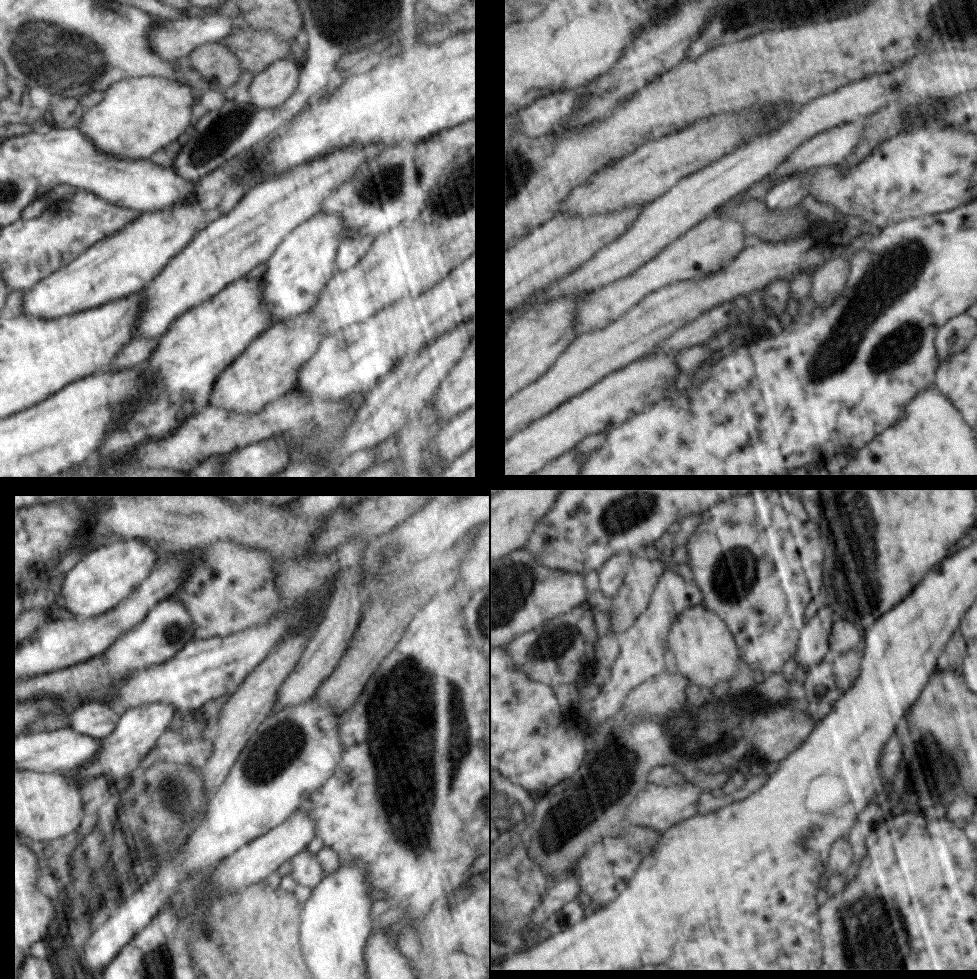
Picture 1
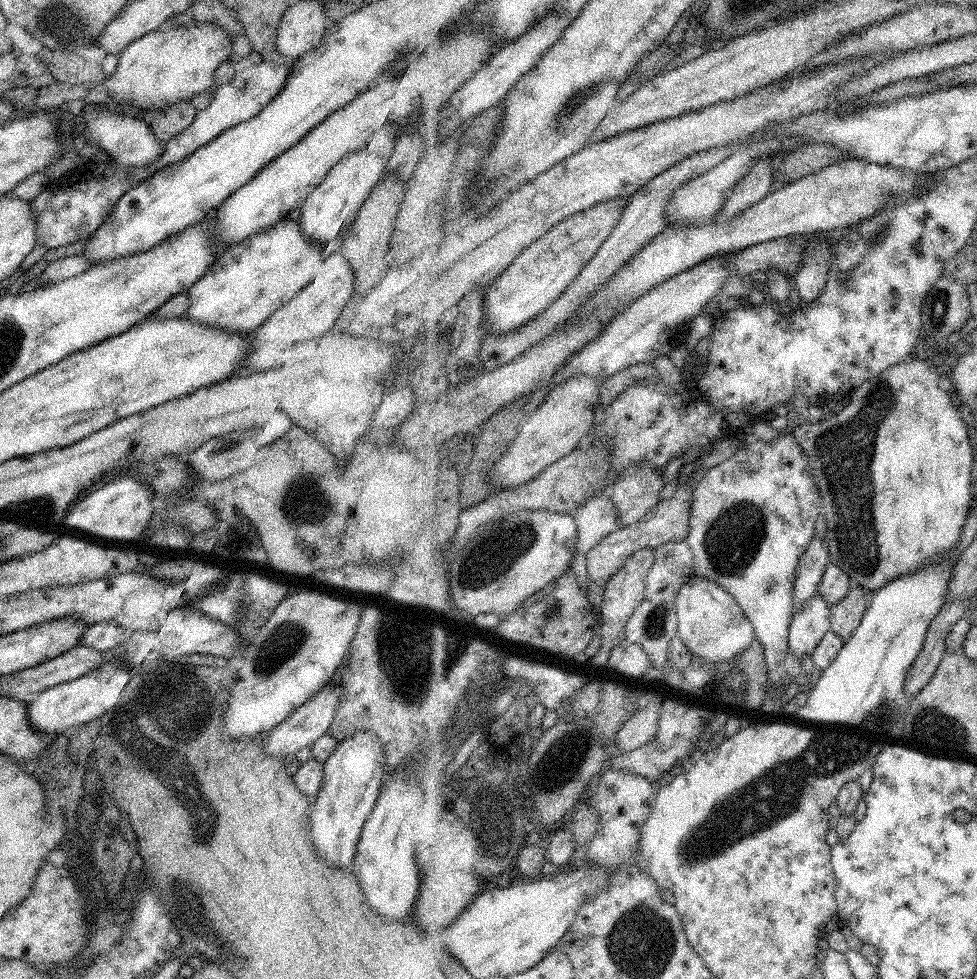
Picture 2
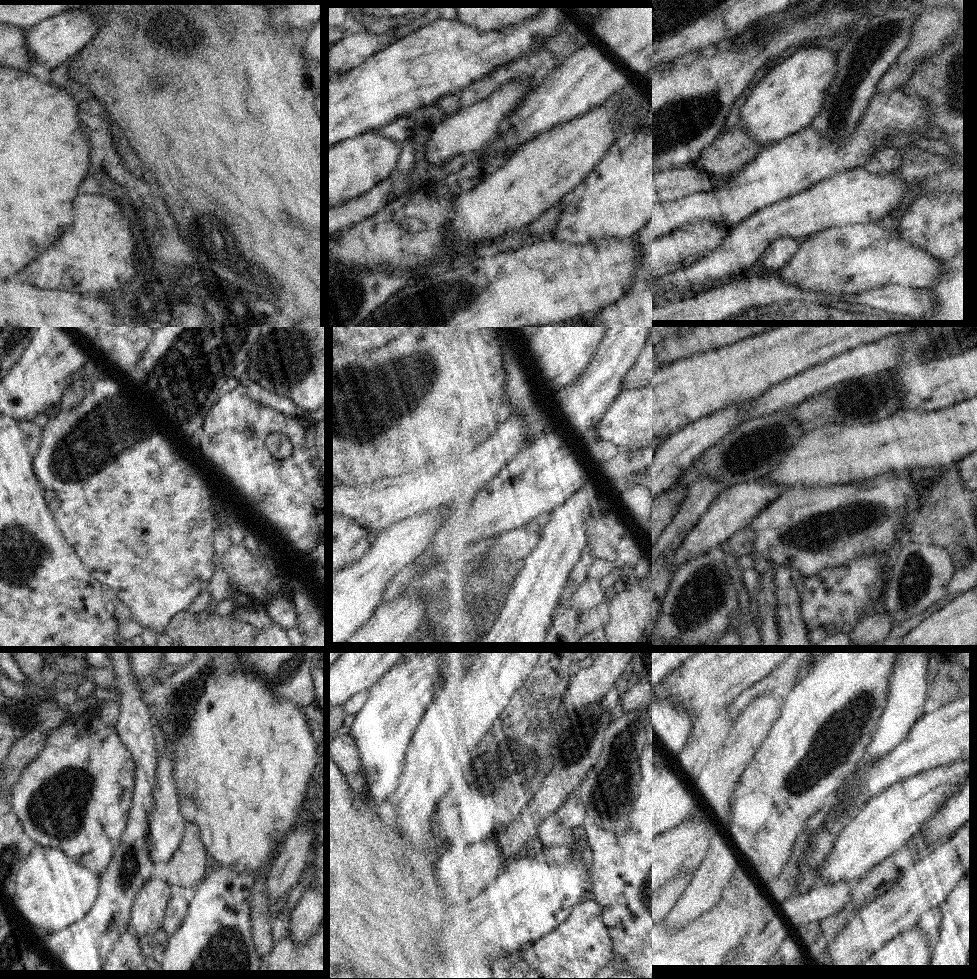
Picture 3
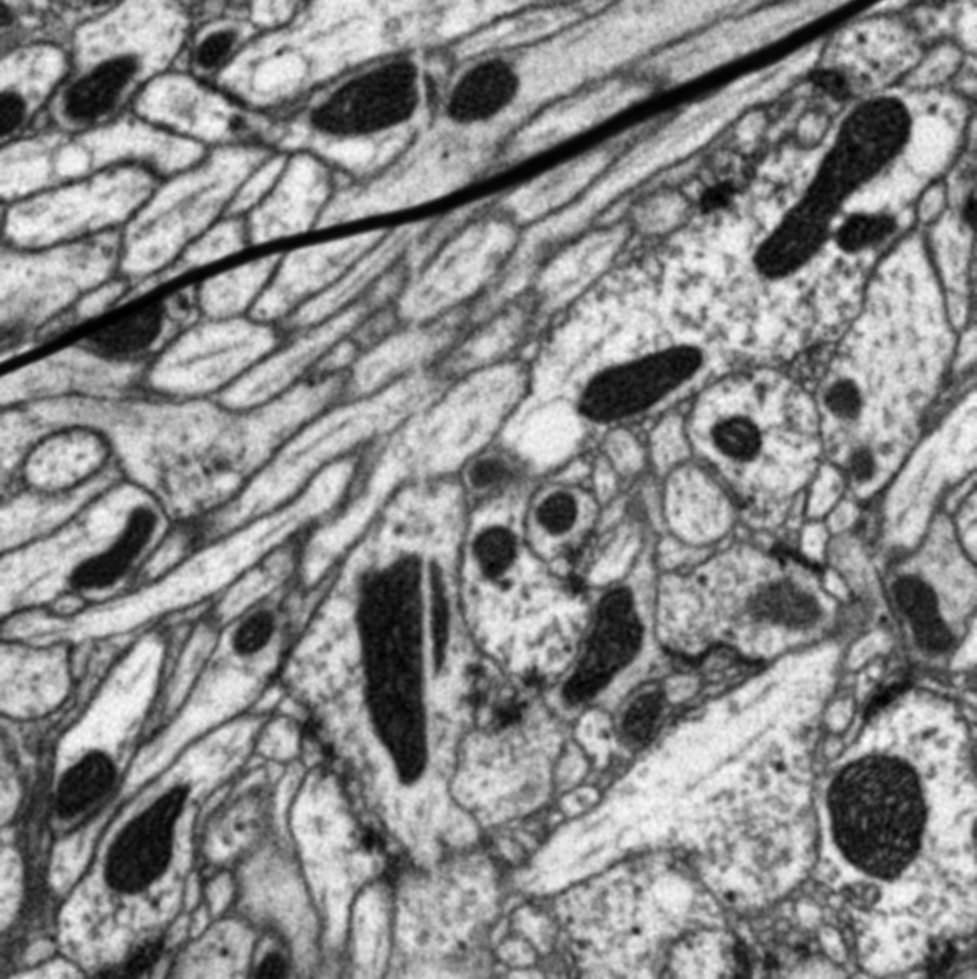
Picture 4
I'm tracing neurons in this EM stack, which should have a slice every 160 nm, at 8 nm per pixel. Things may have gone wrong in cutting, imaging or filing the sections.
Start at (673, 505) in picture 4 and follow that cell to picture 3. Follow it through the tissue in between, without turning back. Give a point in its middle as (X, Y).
(54, 891)

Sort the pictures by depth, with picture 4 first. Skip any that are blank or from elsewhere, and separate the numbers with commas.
4, 1, 2, 3

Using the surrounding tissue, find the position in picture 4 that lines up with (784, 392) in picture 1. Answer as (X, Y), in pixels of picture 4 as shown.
(761, 271)

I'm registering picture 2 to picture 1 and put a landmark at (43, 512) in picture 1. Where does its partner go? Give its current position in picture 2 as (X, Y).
(20, 472)

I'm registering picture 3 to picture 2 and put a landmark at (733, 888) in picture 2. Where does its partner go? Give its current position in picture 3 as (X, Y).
(112, 496)

